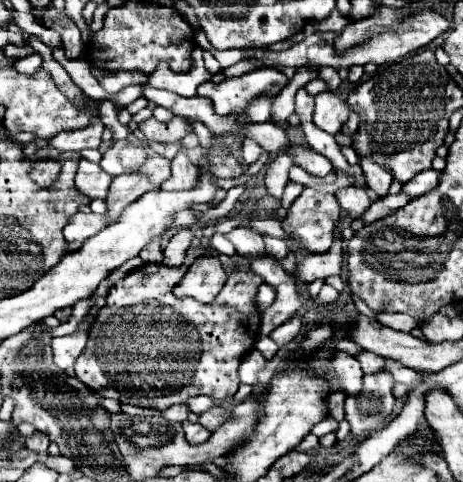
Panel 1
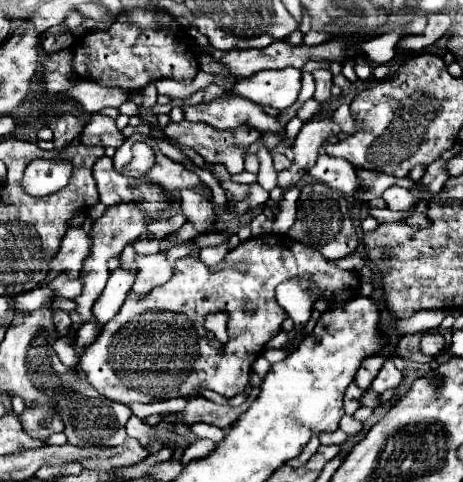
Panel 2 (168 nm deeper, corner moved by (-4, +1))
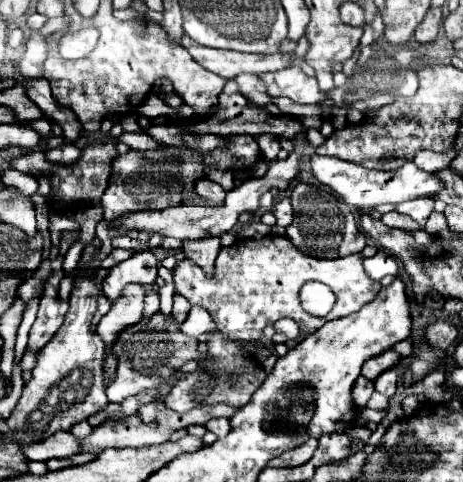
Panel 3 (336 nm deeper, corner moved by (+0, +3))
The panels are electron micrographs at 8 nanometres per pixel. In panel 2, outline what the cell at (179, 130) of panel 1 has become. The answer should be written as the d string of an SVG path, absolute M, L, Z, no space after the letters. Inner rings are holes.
M187 120L179 124L171 122L167 126L159 126L159 130L169 138L179 140L179 144L197 150L205 158L205 162L223 164L231 174L243 170L245 148L259 140L255 132L219 132L209 124Z

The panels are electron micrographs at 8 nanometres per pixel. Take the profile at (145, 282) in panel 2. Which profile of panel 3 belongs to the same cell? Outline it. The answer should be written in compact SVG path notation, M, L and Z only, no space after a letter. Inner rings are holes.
M127 284L111 310L101 318L97 332L105 342L105 358L103 358L103 386L107 388L115 378L117 370L117 356L113 354L113 344L117 342L119 334L137 324L143 316L143 296L145 288L141 284Z

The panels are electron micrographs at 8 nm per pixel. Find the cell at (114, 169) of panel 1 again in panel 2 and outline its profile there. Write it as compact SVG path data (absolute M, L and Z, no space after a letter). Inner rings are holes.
M159 154L157 156L157 164L153 166L153 170L149 170L147 174L141 176L145 182L151 182L167 192L179 190L179 188L195 188L201 184L201 180L197 178L195 172L183 168L181 164L173 162L171 158Z

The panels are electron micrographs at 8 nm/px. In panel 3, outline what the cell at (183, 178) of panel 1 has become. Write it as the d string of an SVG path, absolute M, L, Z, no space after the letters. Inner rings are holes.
M219 238L187 240L187 242L181 244L181 250L183 250L185 258L189 258L197 266L201 266L201 270L205 272L207 278L211 278L215 274L215 258L217 258L217 254L221 250Z

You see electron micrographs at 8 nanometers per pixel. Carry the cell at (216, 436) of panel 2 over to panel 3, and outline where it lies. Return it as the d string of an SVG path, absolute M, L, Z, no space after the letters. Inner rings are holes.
M215 418L215 420L209 420L205 426L207 426L211 432L215 432L219 438L227 436L229 430L231 430L231 424L229 424L227 418Z

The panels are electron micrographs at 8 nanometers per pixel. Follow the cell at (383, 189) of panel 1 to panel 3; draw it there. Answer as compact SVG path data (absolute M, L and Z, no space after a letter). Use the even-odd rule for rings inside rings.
M415 198L415 200L407 200L397 204L397 212L411 216L413 220L417 220L421 226L425 224L425 220L429 218L429 214L433 212L433 198Z

